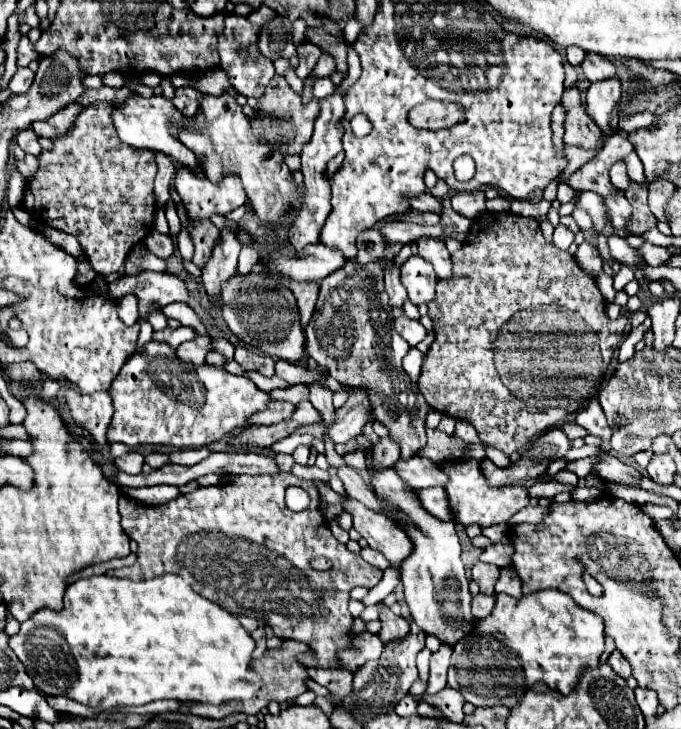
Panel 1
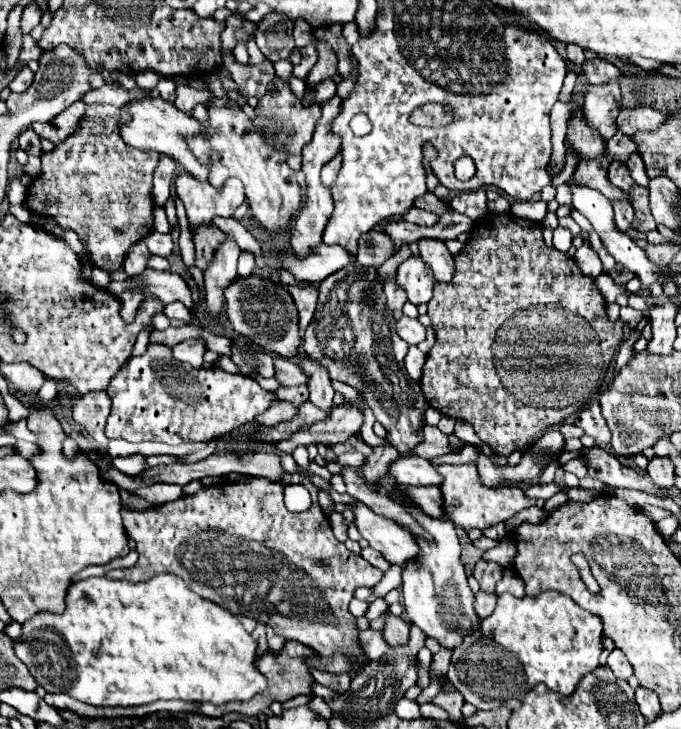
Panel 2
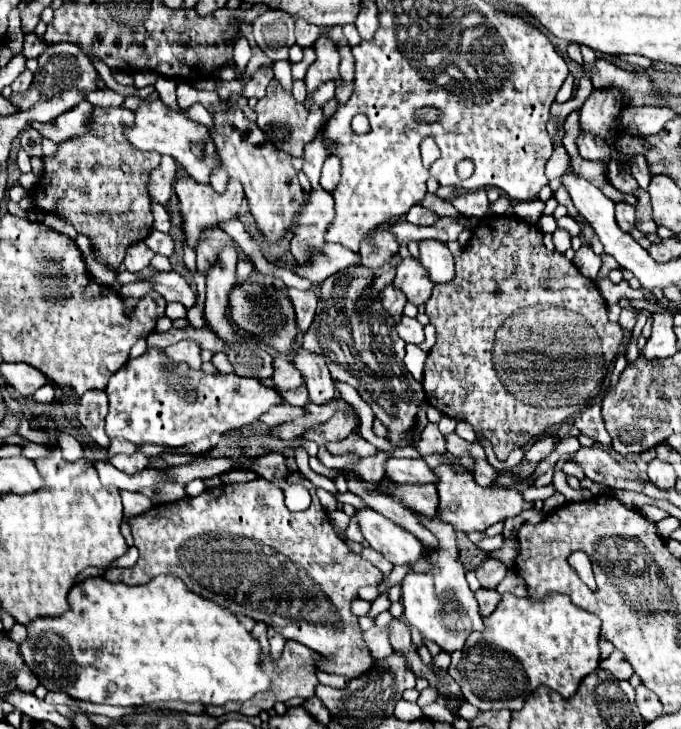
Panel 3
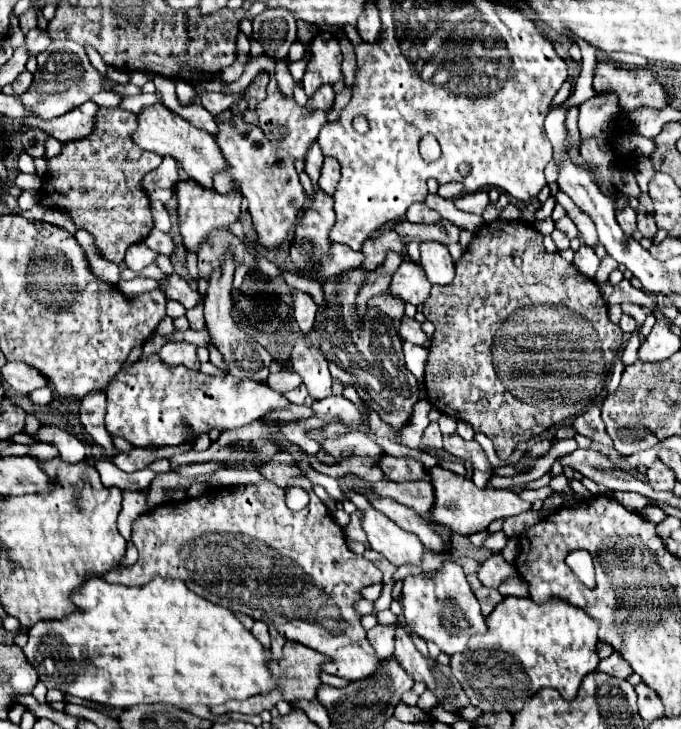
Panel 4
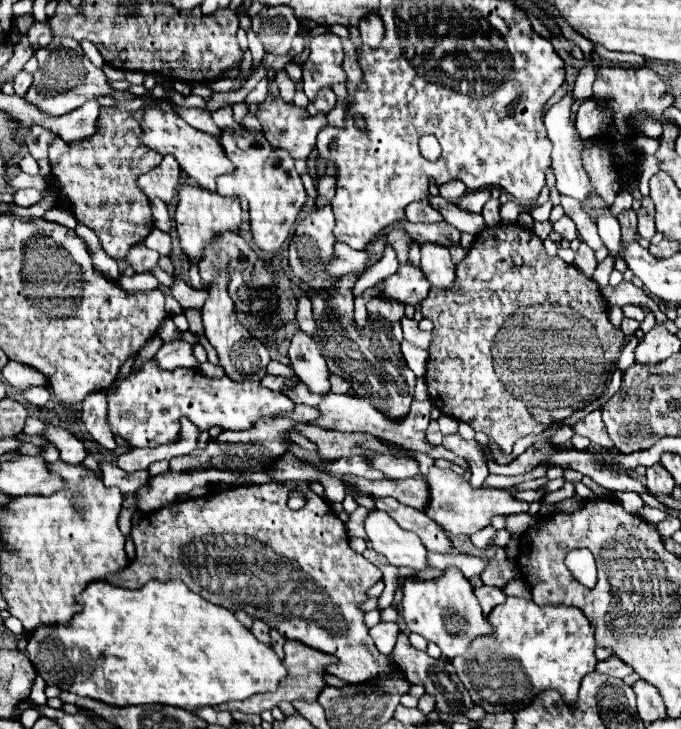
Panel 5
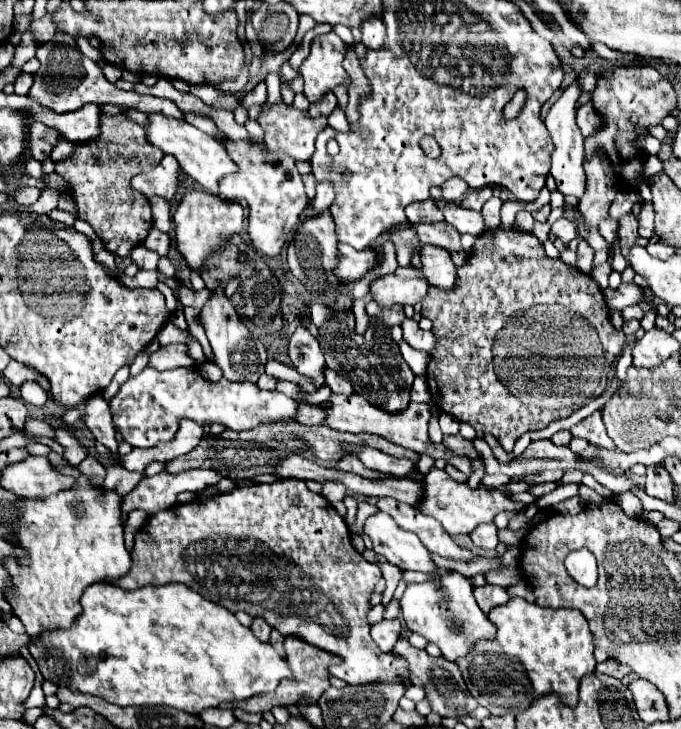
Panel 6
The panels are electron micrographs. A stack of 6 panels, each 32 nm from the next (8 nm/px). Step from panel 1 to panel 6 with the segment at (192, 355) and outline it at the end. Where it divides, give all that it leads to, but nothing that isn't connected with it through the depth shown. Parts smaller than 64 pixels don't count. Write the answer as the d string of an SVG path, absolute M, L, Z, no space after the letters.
M168 344L168 346L162 346L158 352L154 352L148 364L156 370L172 370L178 366L194 366L196 362L188 356L186 344Z

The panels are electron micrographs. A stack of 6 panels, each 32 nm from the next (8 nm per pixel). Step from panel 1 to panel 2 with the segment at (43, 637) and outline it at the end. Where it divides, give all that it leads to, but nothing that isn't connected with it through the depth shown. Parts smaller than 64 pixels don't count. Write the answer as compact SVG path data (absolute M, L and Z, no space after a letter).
M160 574L154 576L148 582L128 582L128 580L108 580L106 576L98 576L98 578L86 578L80 582L74 582L68 592L66 592L66 610L62 614L52 614L52 612L40 612L36 614L32 620L22 624L22 636L14 642L14 652L16 656L28 666L30 674L34 676L34 680L38 682L38 686L42 686L46 692L52 694L60 694L66 692L68 696L92 704L92 706L140 706L140 704L148 704L148 702L156 702L156 700L184 700L184 702L210 702L210 704L226 704L230 700L250 700L252 696L256 696L258 692L262 692L266 688L266 680L260 672L256 672L252 656L256 660L256 640L244 630L244 626L238 622L238 618L234 614L230 614L226 608L194 594L186 582L176 576L176 574Z

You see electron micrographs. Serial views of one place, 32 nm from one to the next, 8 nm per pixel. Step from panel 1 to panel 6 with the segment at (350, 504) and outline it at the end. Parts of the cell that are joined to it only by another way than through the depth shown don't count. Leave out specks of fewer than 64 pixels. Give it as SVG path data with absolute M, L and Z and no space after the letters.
M378 510L376 514L368 516L364 532L374 544L372 550L376 554L382 554L390 564L404 570L420 570L428 574L436 570L420 538L414 532L406 532L396 526L396 522L388 514Z

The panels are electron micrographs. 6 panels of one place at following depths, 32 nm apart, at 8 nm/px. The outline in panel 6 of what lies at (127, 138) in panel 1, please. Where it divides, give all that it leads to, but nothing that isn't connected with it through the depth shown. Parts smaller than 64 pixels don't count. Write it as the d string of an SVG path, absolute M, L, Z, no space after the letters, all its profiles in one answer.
M150 112L146 116L148 116L146 142L160 148L164 154L172 154L178 160L184 174L188 174L192 180L196 180L206 192L218 194L218 180L226 174L236 172L236 164L232 164L232 160L224 152L224 144L220 140L216 140L214 136L200 132L198 128L190 126L184 120L164 116L164 114L158 114L158 112Z

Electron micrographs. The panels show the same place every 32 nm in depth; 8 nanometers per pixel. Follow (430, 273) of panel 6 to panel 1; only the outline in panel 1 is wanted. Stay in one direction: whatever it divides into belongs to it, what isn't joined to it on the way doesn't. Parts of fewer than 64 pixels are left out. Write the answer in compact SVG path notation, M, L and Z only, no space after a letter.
M418 238L416 246L418 246L418 254L434 266L440 280L446 280L452 274L450 252L446 250L442 238Z

